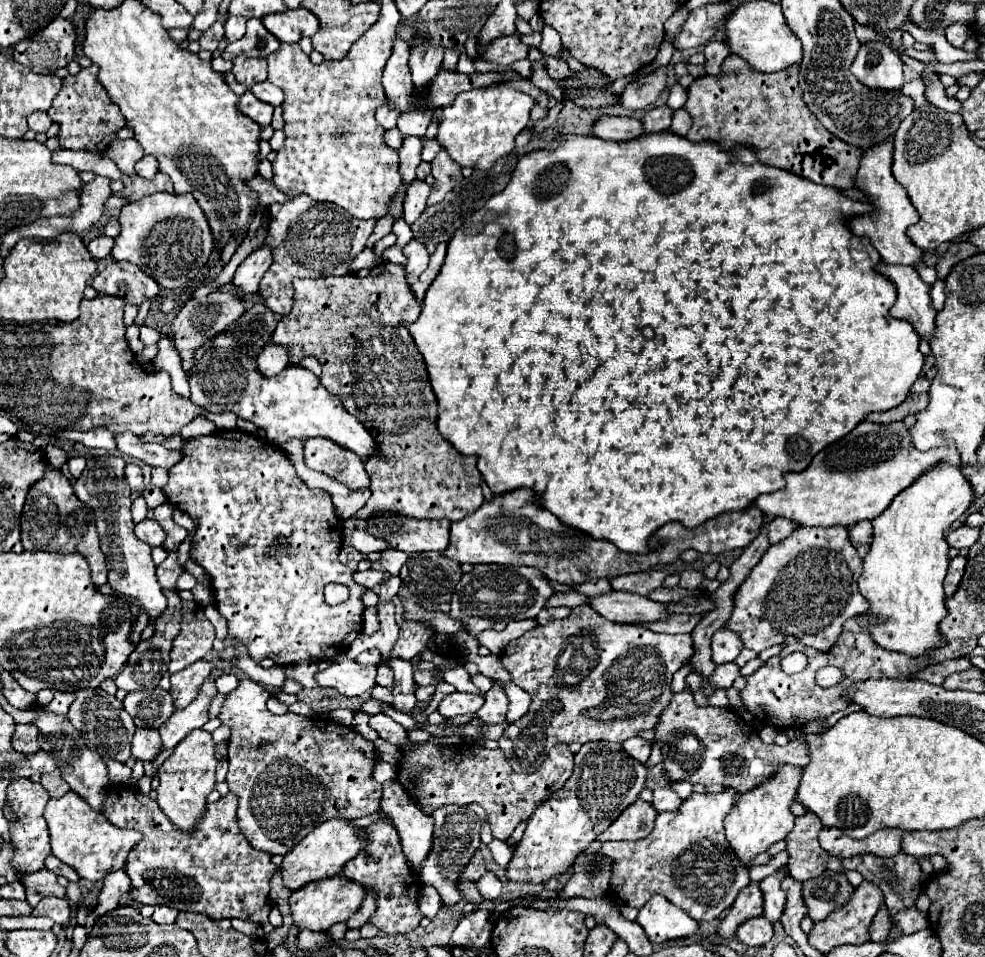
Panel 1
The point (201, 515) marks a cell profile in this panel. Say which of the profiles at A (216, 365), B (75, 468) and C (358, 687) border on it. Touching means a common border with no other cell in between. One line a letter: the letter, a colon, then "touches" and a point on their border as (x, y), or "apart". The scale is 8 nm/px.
A: touches (270, 443)
B: apart
C: touches (338, 655)

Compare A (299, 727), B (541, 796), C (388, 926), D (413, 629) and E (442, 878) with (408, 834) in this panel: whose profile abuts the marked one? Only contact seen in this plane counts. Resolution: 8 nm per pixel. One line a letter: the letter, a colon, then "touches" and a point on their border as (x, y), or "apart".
A: touches (381, 796)
B: touches (412, 799)
C: touches (401, 846)
D: apart
E: touches (431, 843)

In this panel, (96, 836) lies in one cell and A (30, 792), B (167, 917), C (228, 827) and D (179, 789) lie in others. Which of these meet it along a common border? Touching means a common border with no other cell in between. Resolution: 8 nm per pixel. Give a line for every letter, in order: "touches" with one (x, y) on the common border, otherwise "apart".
A: touches (47, 825)
B: apart
C: touches (115, 825)
D: apart

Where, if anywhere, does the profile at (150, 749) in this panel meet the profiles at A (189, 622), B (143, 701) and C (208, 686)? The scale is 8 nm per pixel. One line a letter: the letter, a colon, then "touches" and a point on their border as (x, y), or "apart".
A: apart
B: touches (147, 728)
C: touches (160, 739)

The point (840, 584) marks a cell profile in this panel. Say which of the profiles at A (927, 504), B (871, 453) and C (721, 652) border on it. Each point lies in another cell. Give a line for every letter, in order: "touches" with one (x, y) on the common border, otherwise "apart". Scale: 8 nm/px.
A: touches (859, 589)
B: touches (825, 526)
C: touches (736, 634)

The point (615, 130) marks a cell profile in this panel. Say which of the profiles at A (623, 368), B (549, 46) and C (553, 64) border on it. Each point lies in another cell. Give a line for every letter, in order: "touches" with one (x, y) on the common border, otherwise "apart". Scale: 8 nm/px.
A: touches (617, 140)
B: apart
C: apart

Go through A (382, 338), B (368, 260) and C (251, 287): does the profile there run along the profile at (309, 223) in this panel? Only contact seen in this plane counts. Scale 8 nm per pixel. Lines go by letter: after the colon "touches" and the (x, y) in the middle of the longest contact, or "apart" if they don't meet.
A: touches (307, 277)
B: touches (354, 258)
C: touches (268, 267)

